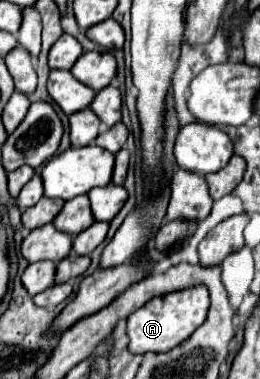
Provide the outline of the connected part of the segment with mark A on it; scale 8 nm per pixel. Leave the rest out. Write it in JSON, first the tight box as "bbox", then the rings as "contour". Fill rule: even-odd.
{"bbox":[127,287,209,355],"contour":[[[193,287],[177,293],[169,293],[165,297],[155,297],[147,301],[143,307],[139,307],[135,313],[127,319],[127,337],[129,337],[129,353],[143,355],[143,353],[161,353],[169,351],[191,333],[203,325],[209,309],[209,293],[205,287]]]}

